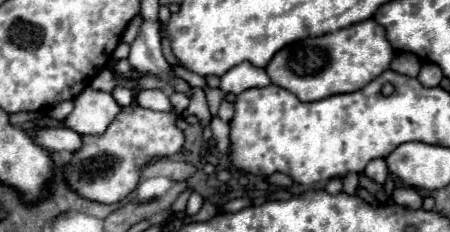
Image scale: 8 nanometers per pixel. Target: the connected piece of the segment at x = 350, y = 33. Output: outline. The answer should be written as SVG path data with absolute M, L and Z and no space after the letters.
M370 18L338 32L306 38L282 48L266 66L266 74L272 84L290 90L300 102L316 102L332 94L346 94L364 88L388 70L392 58L394 50L386 40L384 28Z

